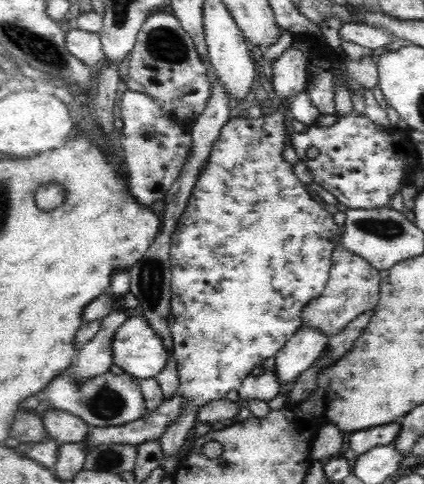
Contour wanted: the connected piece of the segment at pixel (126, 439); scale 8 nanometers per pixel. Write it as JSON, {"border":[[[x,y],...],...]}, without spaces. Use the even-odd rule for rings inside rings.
{"border":[[[176,394],[171,400],[165,400],[157,410],[146,413],[139,419],[118,426],[92,426],[86,439],[86,447],[90,452],[101,443],[127,443],[138,446],[149,439],[160,439],[167,427],[171,427],[185,409],[186,400],[182,395]]]}

